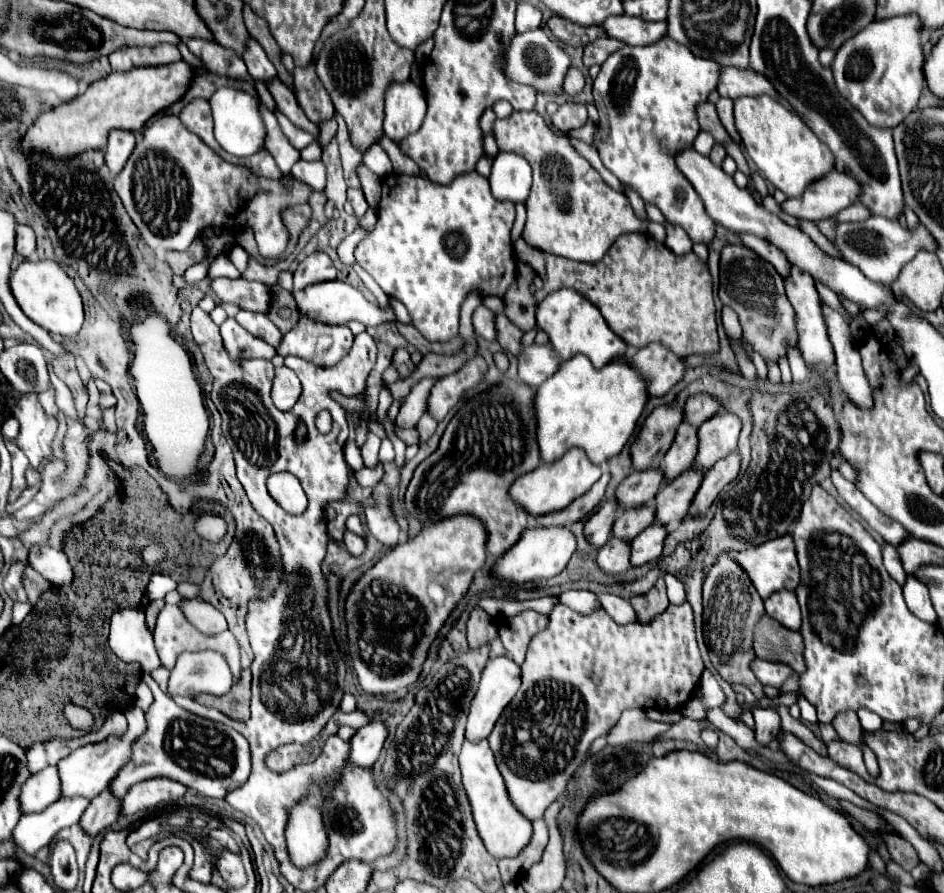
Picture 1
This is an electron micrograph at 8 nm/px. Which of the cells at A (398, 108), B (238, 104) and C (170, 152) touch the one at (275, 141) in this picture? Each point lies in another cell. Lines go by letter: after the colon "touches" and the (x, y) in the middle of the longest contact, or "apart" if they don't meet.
A: apart
B: touches (263, 122)
C: touches (285, 185)

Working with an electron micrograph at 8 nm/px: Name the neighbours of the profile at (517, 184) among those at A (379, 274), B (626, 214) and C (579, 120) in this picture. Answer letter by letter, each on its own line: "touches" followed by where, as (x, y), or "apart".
A: touches (494, 196)
B: touches (530, 167)
C: apart

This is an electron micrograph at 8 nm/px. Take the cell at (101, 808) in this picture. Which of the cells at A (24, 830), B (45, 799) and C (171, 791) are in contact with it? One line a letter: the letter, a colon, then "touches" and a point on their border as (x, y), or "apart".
A: touches (84, 810)
B: apart
C: touches (119, 807)

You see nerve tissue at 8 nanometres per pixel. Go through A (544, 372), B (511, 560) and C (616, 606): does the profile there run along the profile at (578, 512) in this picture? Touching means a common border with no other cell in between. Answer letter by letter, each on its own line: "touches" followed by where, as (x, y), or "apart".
A: apart
B: touches (550, 526)
C: apart

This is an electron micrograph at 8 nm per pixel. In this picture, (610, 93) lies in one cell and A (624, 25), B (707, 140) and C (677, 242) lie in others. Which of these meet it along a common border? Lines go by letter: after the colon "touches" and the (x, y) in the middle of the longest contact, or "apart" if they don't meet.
A: touches (648, 44)
B: touches (695, 138)
C: touches (682, 229)

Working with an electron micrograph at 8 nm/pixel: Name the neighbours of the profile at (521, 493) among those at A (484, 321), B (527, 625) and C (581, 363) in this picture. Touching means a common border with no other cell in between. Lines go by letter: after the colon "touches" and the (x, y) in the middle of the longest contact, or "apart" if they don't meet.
A: apart
B: apart
C: touches (579, 448)

